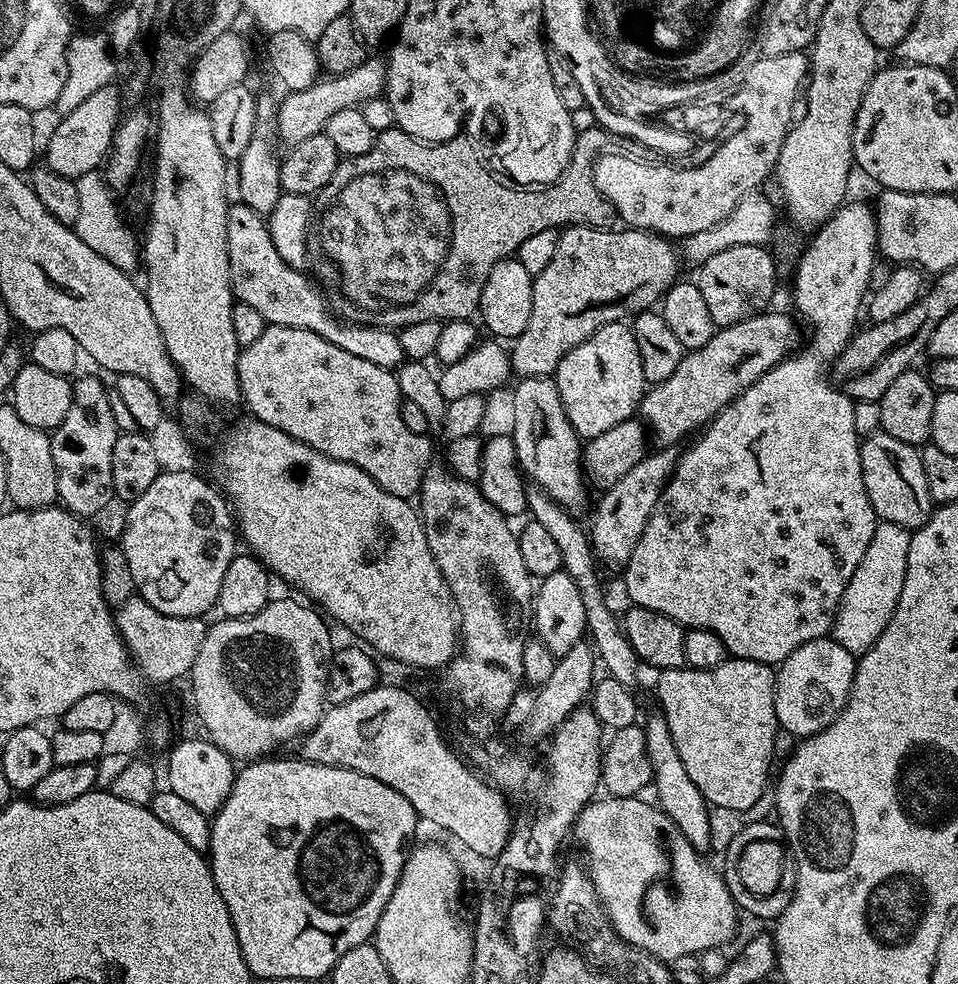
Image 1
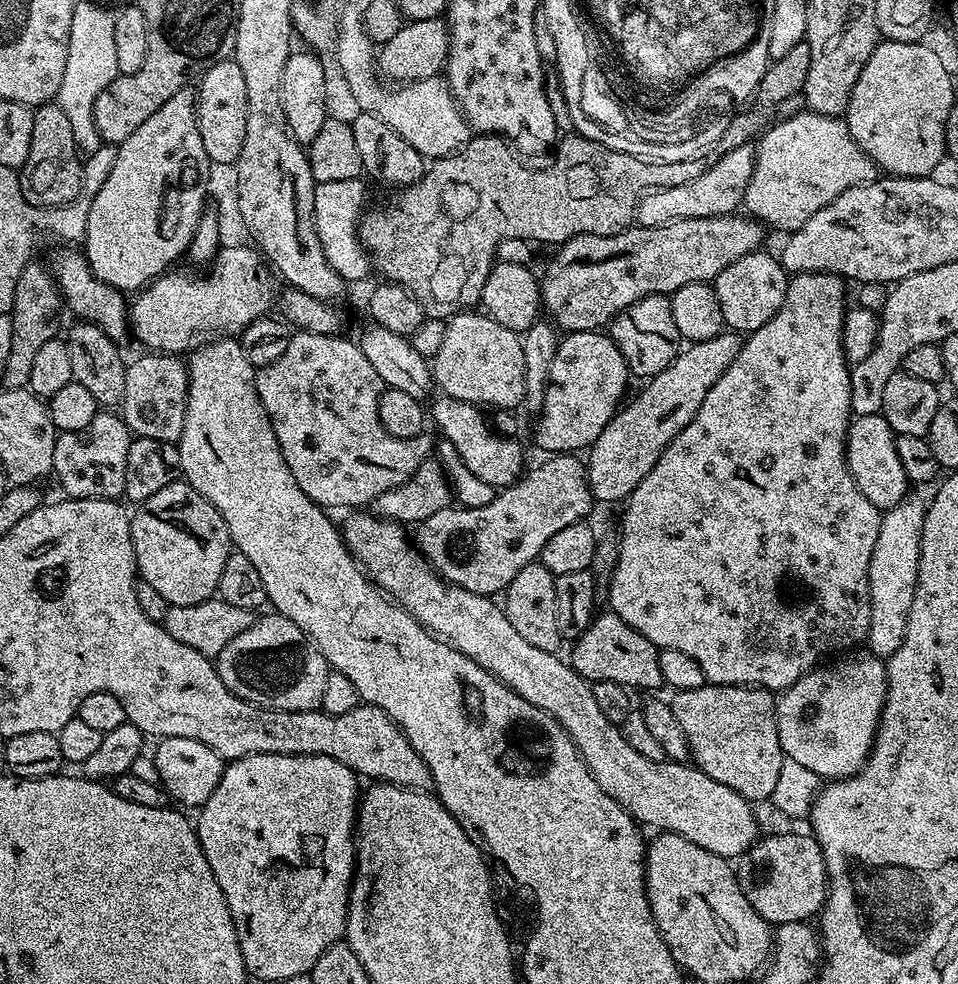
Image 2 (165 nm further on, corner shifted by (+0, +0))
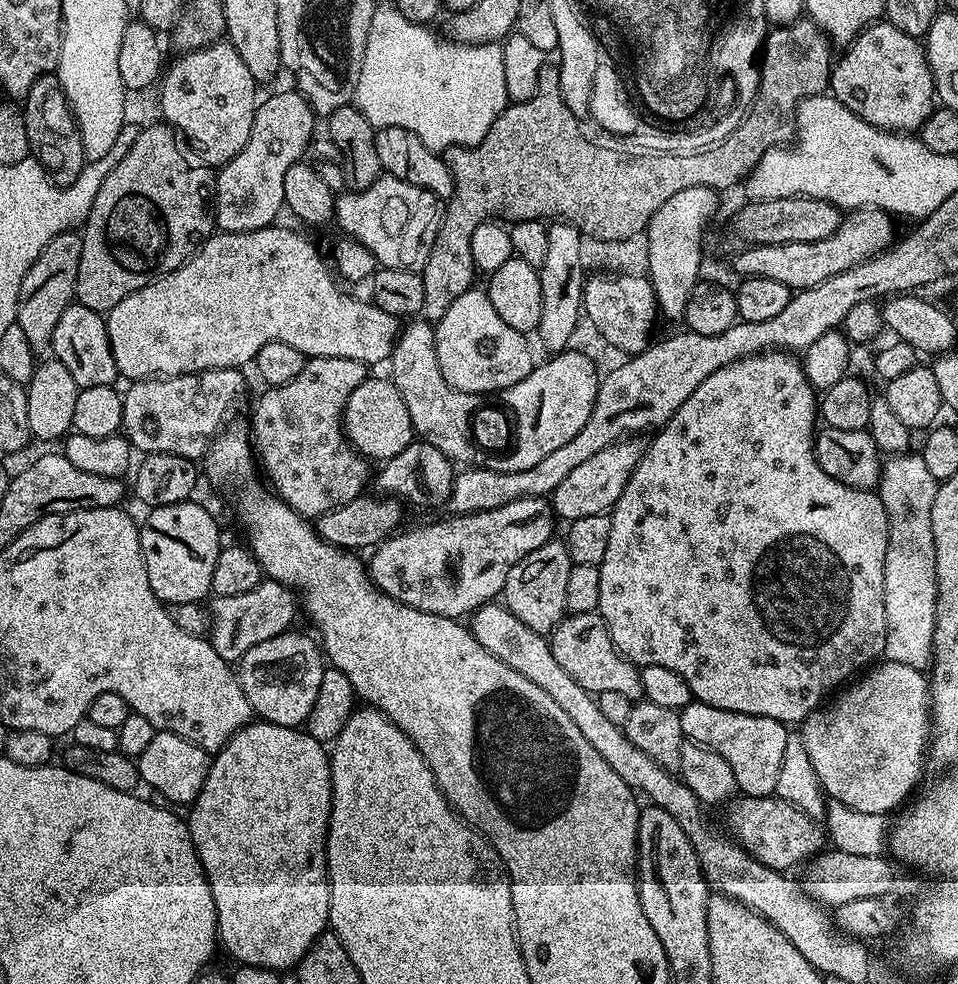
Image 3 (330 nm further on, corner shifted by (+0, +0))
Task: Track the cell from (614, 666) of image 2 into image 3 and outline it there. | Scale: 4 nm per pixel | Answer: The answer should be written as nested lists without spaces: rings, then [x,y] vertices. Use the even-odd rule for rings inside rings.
[[[573,612],[565,615],[560,625],[550,634],[550,643],[554,658],[558,658],[558,666],[578,682],[585,692],[599,694],[606,690],[614,690],[618,694],[626,694],[634,702],[644,695],[640,668],[627,660],[614,646],[608,633],[606,622],[595,612]]]

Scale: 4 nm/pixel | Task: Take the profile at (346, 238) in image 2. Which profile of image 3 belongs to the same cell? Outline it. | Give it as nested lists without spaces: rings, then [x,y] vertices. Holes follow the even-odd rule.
[[[382,174],[376,179],[373,184],[366,186],[359,190],[345,190],[335,197],[335,217],[334,224],[341,228],[345,237],[356,240],[361,243],[376,259],[377,265],[380,268],[397,268],[398,270],[410,270],[411,272],[423,273],[424,267],[428,265],[428,259],[430,254],[434,250],[434,242],[436,241],[436,235],[440,229],[440,217],[442,215],[441,201],[437,200],[436,196],[430,190],[425,188],[419,188],[414,186],[410,182],[402,182],[402,178],[394,178],[393,176]]]

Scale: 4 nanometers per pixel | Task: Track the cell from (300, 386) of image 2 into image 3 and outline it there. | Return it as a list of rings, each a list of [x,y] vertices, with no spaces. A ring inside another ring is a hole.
[[[314,356],[305,359],[302,371],[290,378],[290,382],[265,387],[265,392],[261,394],[260,401],[252,412],[250,436],[254,441],[259,467],[276,495],[302,517],[315,518],[346,502],[354,502],[354,498],[358,498],[367,489],[364,487],[368,482],[370,484],[369,461],[349,444],[342,423],[345,402],[350,398],[354,386],[368,379],[369,375],[369,365],[354,358]]]

